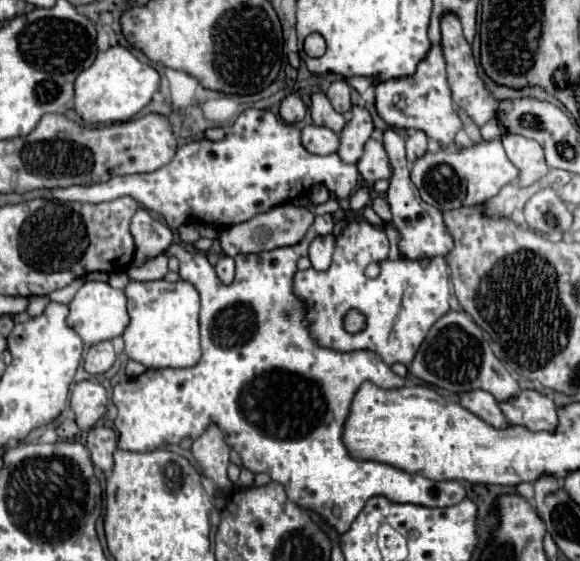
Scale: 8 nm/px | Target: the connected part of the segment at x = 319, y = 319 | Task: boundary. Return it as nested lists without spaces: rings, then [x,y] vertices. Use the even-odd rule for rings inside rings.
[[[366,220],[350,222],[344,228],[336,240],[332,266],[326,272],[316,272],[312,268],[296,272],[294,292],[308,304],[310,332],[320,346],[340,352],[370,350],[388,366],[396,362],[410,364],[430,326],[450,310],[450,274],[446,260],[438,256],[432,258],[428,266],[404,258],[390,260],[384,230]],[[372,260],[382,266],[380,276],[374,280],[364,276]],[[352,308],[360,310],[368,322],[366,330],[360,334],[348,334],[342,328],[342,318]]]

